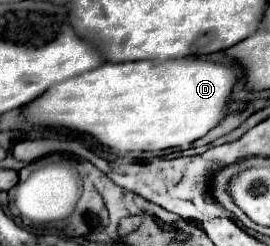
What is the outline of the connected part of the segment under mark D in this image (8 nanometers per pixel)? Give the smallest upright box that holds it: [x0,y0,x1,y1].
[24,59,240,153]

